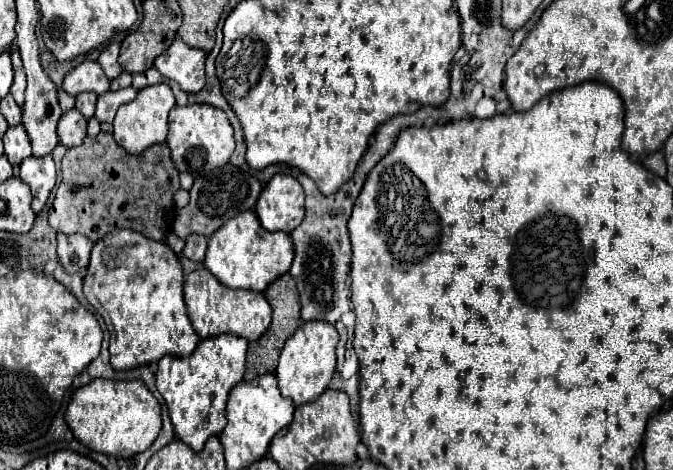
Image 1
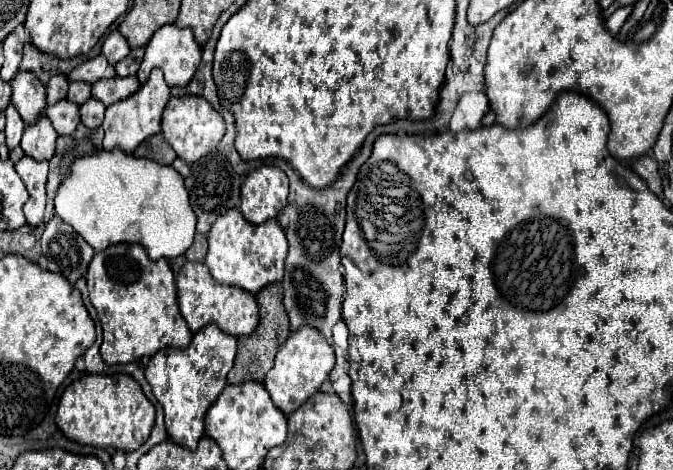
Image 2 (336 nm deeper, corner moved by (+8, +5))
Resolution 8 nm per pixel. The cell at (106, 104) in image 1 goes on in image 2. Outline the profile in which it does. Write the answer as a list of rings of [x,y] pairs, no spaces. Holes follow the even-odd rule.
[[[115,76],[111,80],[97,80],[93,86],[93,98],[97,98],[99,102],[103,102],[105,106],[129,98],[133,92],[137,92],[139,88],[139,80],[137,76]]]

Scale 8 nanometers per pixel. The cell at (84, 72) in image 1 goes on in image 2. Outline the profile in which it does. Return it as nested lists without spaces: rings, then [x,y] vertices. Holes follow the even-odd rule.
[[[103,54],[91,58],[91,60],[85,60],[83,64],[79,64],[71,74],[69,74],[69,80],[75,82],[75,80],[81,80],[81,82],[87,82],[87,84],[93,84],[101,78],[113,78],[115,76],[115,68],[105,60]]]

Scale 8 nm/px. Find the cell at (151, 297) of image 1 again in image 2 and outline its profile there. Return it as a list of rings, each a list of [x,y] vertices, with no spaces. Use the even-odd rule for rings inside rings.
[[[117,244],[97,252],[87,270],[87,286],[103,326],[101,356],[107,364],[129,364],[165,346],[189,346],[193,334],[177,306],[173,272],[167,260],[153,262],[141,244]]]

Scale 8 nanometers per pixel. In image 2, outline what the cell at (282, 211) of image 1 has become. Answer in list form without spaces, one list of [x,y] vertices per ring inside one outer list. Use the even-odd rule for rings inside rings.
[[[261,166],[253,170],[241,186],[241,212],[251,224],[277,218],[285,208],[289,194],[289,178],[277,166]]]

